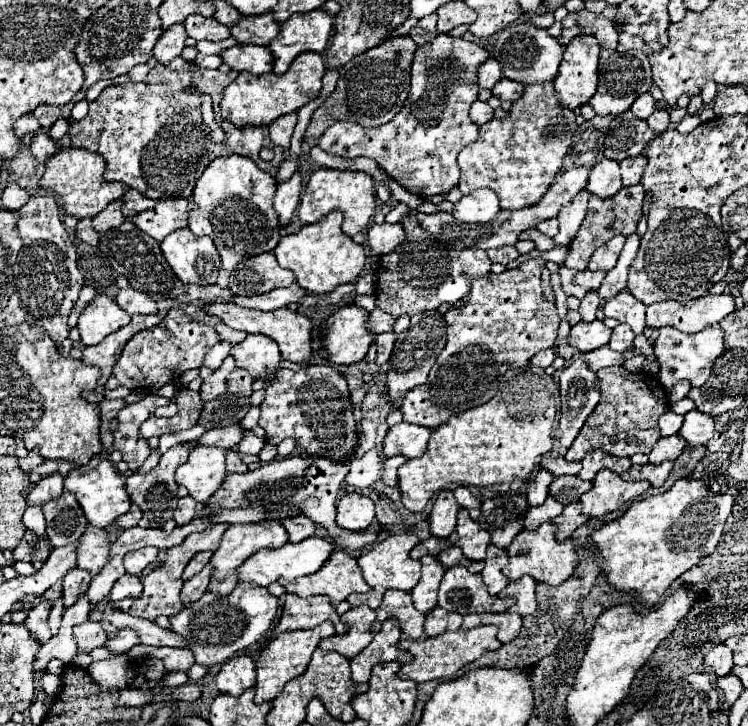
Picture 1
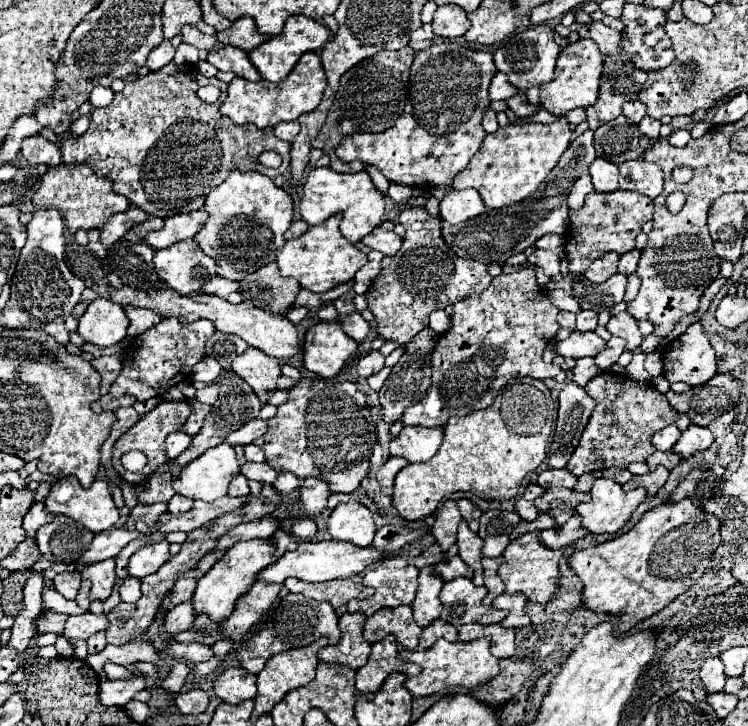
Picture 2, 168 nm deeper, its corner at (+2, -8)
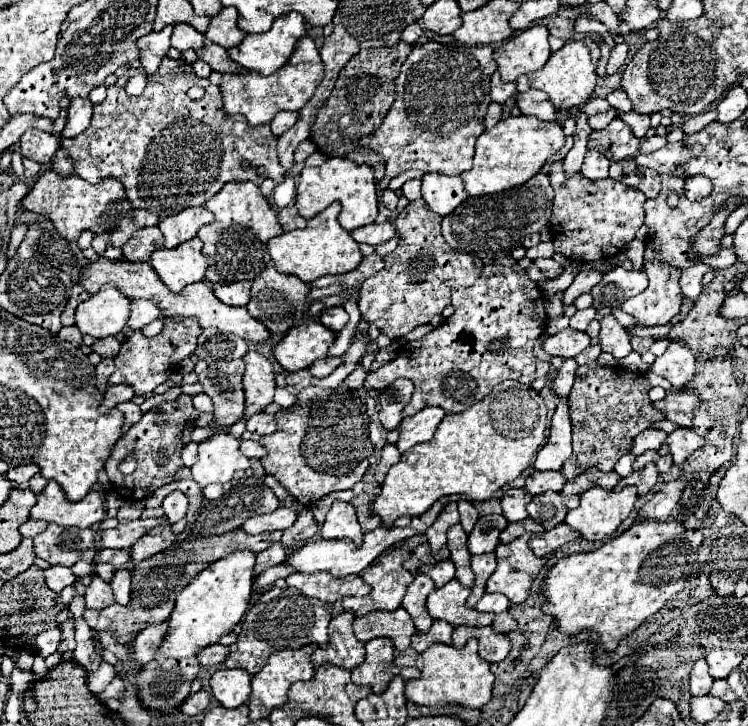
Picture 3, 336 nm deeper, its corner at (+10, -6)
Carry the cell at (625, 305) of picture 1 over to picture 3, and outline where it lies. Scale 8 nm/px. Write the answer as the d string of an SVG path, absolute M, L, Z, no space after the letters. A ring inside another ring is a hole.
M606 315L602 321L600 321L600 347L602 351L614 355L616 359L622 359L626 357L632 347L630 347L630 333L628 329L624 329L612 315Z

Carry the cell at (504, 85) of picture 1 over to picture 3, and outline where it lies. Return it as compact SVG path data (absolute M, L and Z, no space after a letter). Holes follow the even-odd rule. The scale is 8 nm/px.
M528 89L524 93L518 93L516 105L520 107L522 115L534 115L542 121L556 121L558 109L552 107L548 95L538 89Z

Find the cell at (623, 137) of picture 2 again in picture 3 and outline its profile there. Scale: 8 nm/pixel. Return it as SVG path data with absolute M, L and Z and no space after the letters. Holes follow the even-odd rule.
M616 117L606 129L592 131L588 149L600 151L610 161L622 161L622 159L630 159L638 155L640 139L634 137L630 127Z

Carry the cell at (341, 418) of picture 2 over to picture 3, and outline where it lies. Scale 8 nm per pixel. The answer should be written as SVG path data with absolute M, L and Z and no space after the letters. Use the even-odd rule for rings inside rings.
M308 387L298 395L292 409L276 413L276 421L278 429L260 439L268 449L268 455L260 461L264 471L274 475L302 505L312 505L332 491L352 489L364 477L374 447L368 439L366 405L354 391Z

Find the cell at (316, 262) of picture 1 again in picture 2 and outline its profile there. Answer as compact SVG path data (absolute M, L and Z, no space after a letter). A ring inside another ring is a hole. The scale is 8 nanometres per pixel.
M334 215L326 219L324 223L310 227L302 237L286 241L282 249L276 253L276 263L280 267L280 275L292 277L300 283L302 289L314 291L314 293L324 293L330 291L342 283L348 283L354 279L356 271L366 265L366 255L356 249L350 241L346 241L338 229L340 215Z

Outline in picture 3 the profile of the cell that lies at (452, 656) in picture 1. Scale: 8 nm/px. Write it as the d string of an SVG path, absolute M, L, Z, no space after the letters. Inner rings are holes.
M470 639L464 649L434 643L424 653L418 653L408 665L418 667L422 671L422 677L406 683L406 699L426 707L462 705L468 709L480 709L482 705L486 705L492 697L494 675L490 673L490 665L480 659L476 645L476 639Z

